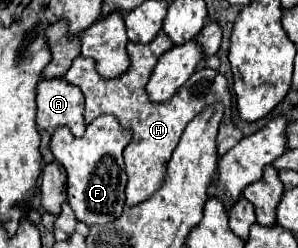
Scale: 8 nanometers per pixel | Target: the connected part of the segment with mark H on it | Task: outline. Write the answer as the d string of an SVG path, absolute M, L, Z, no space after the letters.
M161 31L151 43L143 45L143 43L129 43L127 45L127 53L131 59L131 67L127 73L123 73L117 79L101 79L95 73L95 63L91 59L85 57L77 57L71 65L71 69L67 71L65 79L71 85L77 85L83 95L85 95L85 123L89 125L95 117L111 113L113 117L117 117L119 125L123 125L125 131L131 131L131 143L125 147L123 151L123 159L125 159L125 173L127 173L127 205L139 205L141 201L149 199L161 185L163 185L163 177L165 177L165 169L167 163L171 159L171 153L175 149L175 145L181 139L183 129L187 127L187 123L199 115L207 105L215 103L215 101L223 101L225 103L225 117L221 121L219 127L219 135L217 135L217 145L219 145L219 155L227 153L235 143L241 141L243 133L231 123L231 95L227 89L227 79L213 71L213 69L199 69L195 71L187 83L181 85L181 89L165 103L151 103L147 101L147 93L145 93L145 85L149 81L149 75L159 59L159 55L163 55L165 51L169 51L173 47L171 39Z

